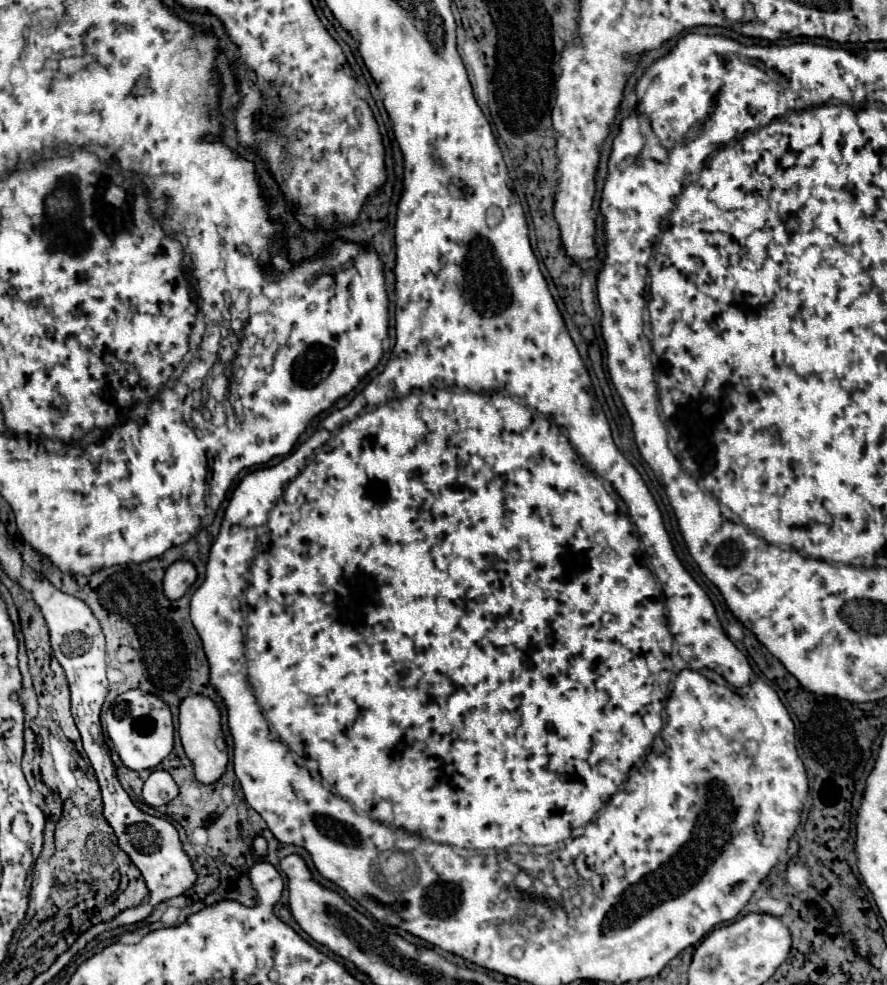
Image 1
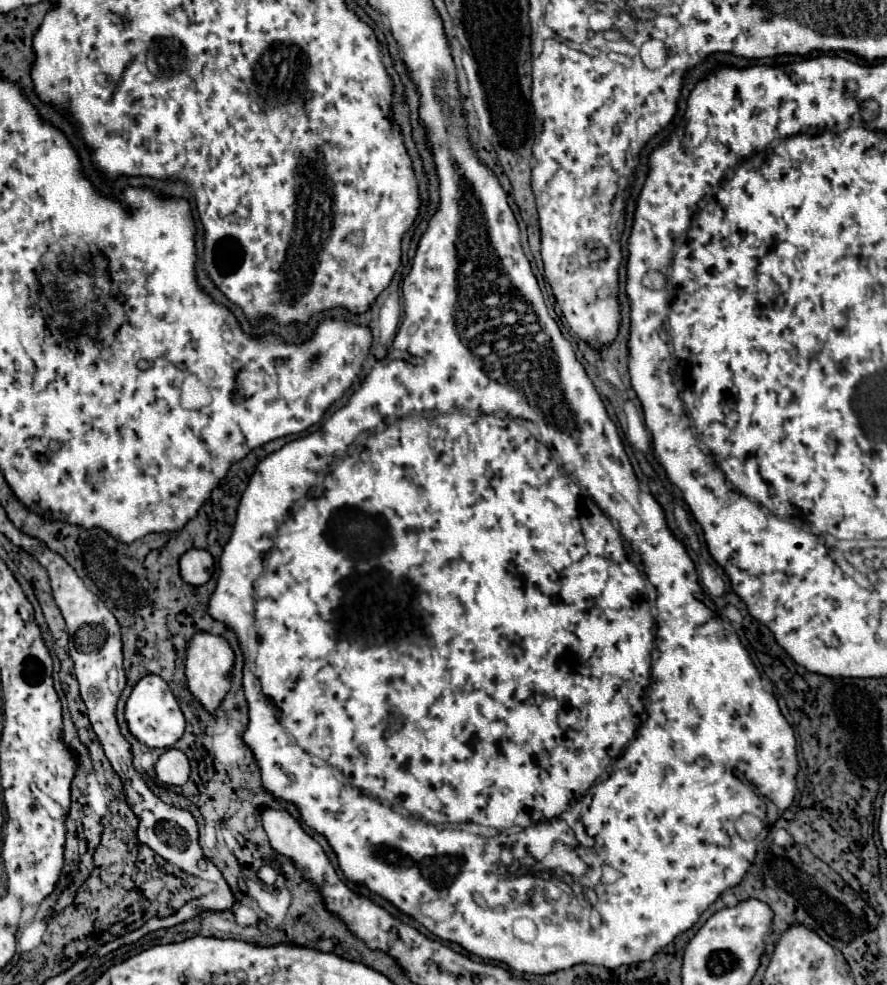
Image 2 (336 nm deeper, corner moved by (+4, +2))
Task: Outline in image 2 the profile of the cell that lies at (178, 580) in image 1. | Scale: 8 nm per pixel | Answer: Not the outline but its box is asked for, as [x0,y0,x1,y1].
[181,550,215,586]

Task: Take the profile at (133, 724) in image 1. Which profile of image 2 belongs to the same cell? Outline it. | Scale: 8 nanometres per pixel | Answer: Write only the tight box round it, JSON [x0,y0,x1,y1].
[125,674,185,748]

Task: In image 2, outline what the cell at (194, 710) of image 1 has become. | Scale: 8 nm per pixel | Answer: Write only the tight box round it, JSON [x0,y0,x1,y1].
[185,632,235,710]

